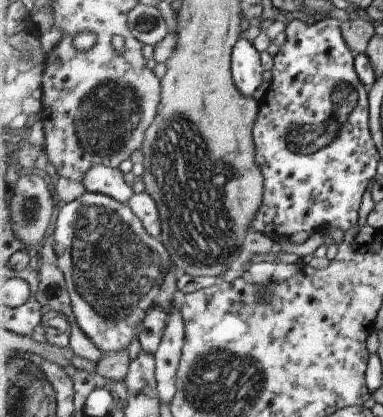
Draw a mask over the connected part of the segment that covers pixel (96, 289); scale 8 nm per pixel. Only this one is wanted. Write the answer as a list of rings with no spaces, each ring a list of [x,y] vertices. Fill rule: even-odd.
[[[90,191],[78,200],[61,206],[53,235],[59,269],[65,276],[79,328],[102,352],[128,350],[133,338],[140,338],[139,323],[143,326],[149,310],[157,304],[165,278],[174,266],[172,254],[160,239],[147,232],[131,206]]]

